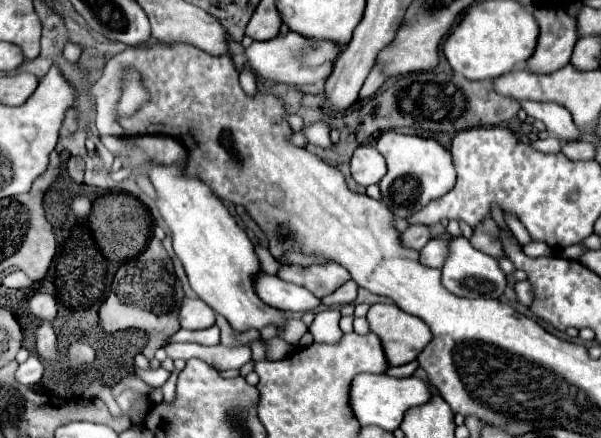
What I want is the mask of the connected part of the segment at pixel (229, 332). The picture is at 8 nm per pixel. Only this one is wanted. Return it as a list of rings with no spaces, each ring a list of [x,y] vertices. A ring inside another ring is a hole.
[[[217,314],[217,320],[215,320],[215,324],[219,326],[219,330],[221,330],[221,344],[249,344],[249,342],[253,342],[253,340],[257,340],[257,338],[261,338],[259,336],[259,332],[257,330],[247,330],[247,332],[237,332],[235,328],[231,328],[231,324],[221,316],[221,314]]]

